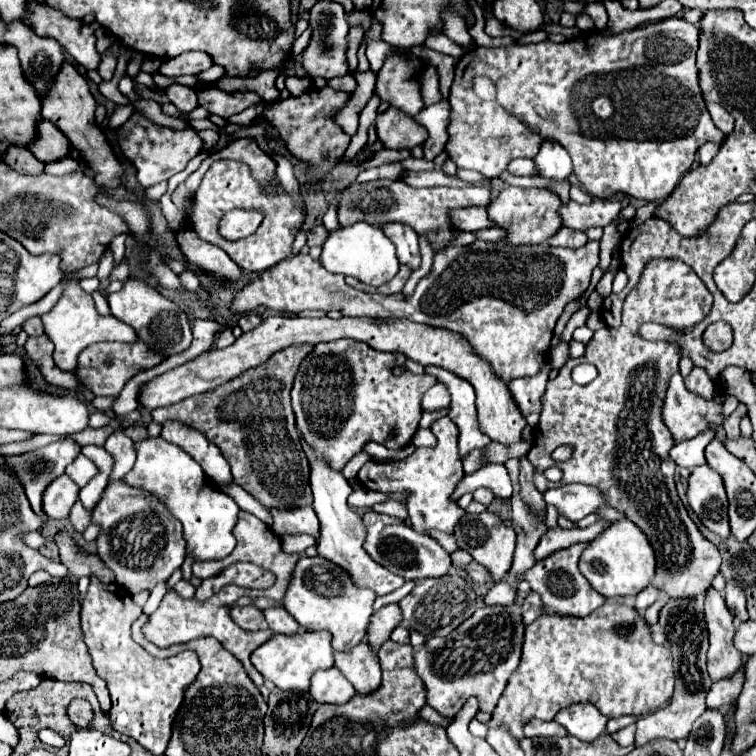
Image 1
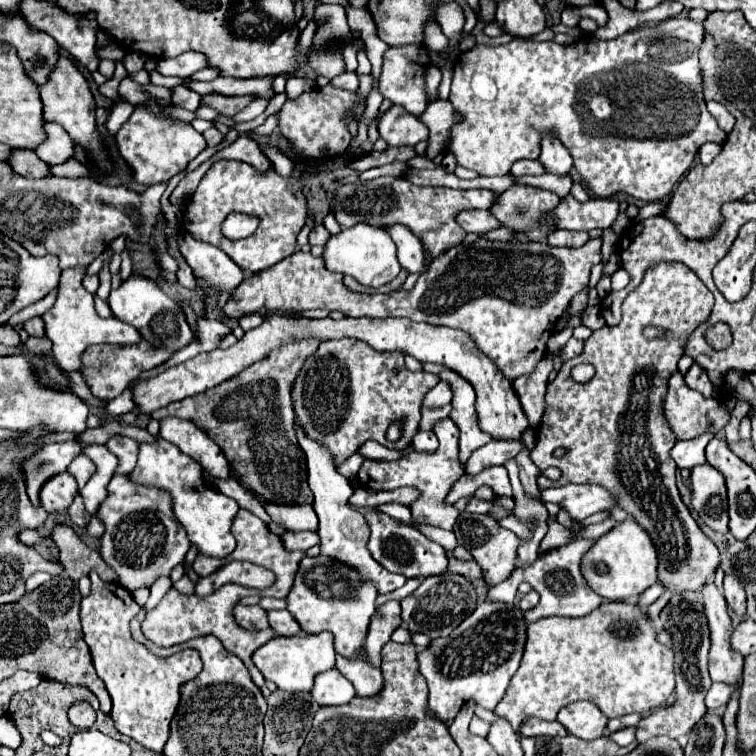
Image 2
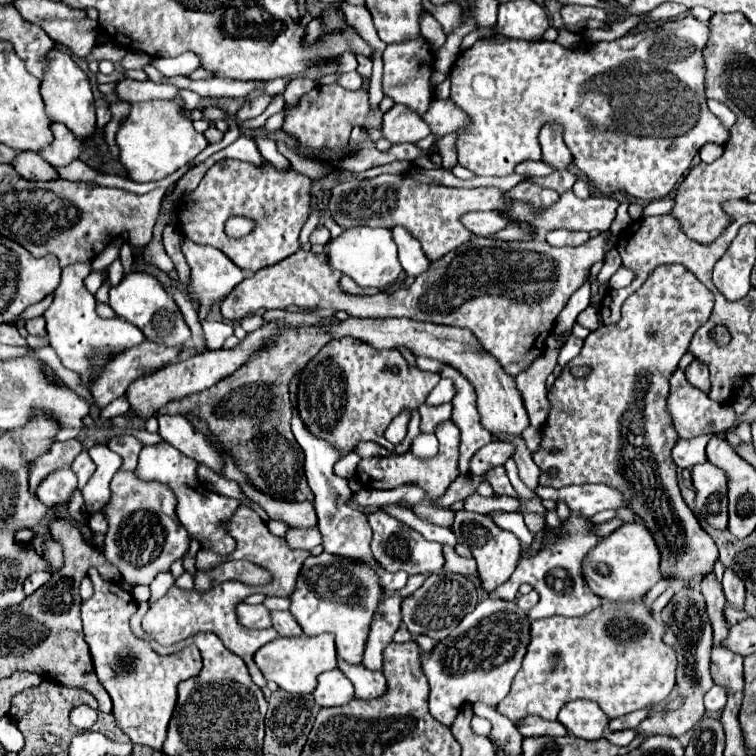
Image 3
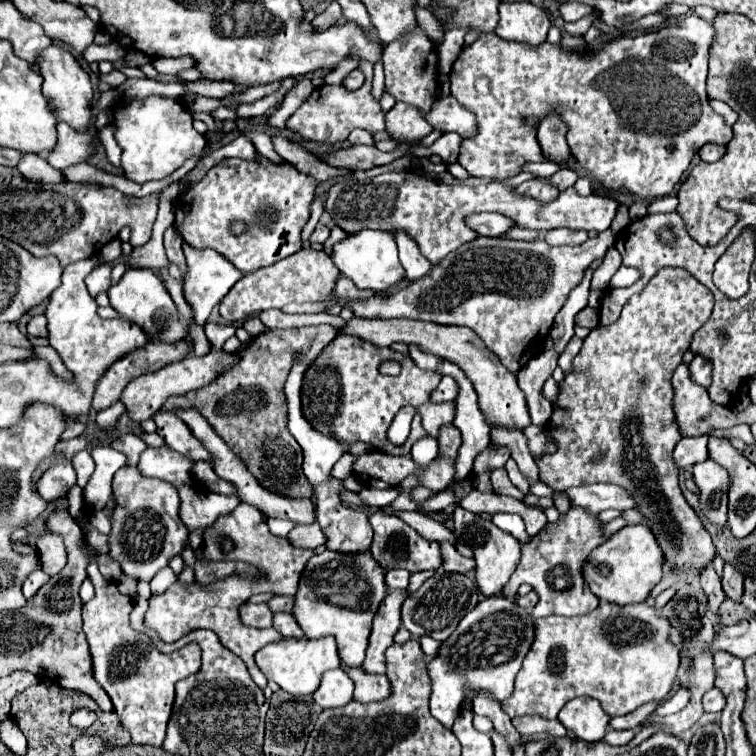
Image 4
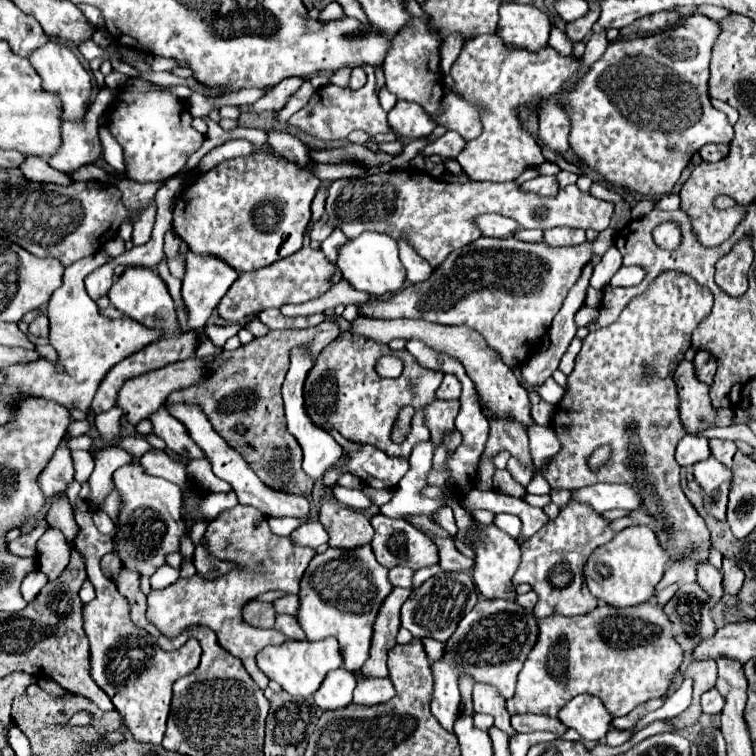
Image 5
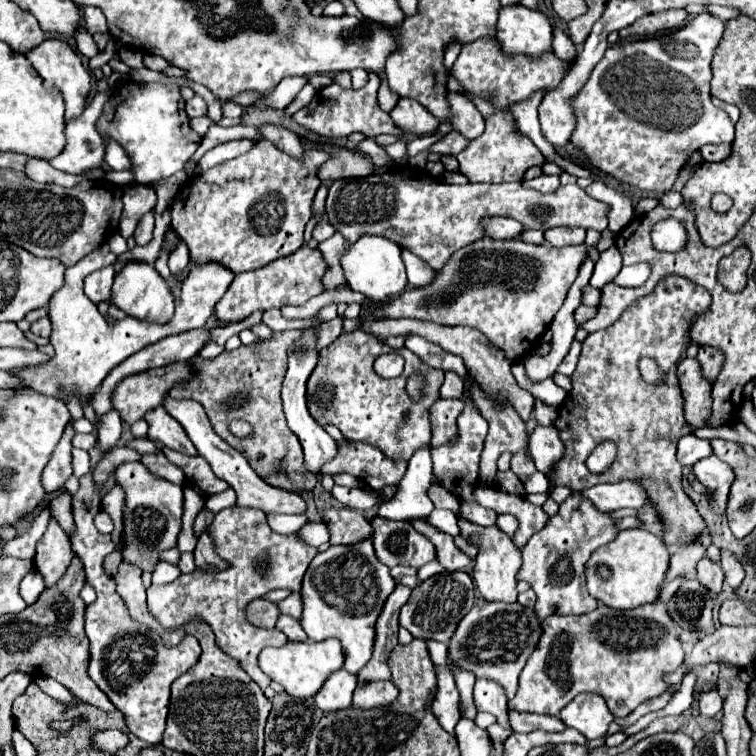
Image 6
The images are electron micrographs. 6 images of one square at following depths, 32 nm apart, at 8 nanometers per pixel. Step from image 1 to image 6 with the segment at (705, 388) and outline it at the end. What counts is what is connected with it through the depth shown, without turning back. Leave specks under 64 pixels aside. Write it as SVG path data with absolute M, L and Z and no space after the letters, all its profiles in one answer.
M700 346L698 360L700 360L702 368L704 368L704 376L708 376L710 380L716 380L716 376L720 374L720 370L724 366L722 350L714 348L714 346Z

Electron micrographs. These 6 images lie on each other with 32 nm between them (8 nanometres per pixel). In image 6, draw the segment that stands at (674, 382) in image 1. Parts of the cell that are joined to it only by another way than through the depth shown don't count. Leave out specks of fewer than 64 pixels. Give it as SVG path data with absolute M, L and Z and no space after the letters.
M686 358L678 364L680 388L684 396L684 418L692 428L706 426L712 412L712 382L702 374L696 358Z

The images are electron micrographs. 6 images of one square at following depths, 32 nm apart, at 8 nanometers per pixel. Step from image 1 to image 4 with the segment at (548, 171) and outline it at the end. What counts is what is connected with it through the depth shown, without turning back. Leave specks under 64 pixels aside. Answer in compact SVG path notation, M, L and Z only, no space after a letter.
M550 112L548 116L544 116L544 120L540 120L538 142L542 146L546 160L556 164L568 160L570 148L566 144L566 132L568 126L564 124L564 120L560 120L560 116L556 116L556 112Z

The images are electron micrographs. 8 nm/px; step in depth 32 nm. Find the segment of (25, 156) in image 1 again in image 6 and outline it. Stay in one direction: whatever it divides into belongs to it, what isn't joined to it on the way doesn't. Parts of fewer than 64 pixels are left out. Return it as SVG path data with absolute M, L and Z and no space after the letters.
M28 160L28 168L26 168L26 176L30 176L36 182L44 182L44 184L58 184L58 186L66 186L72 188L84 180L88 180L86 176L74 176L74 174L66 174L56 170L50 162L46 160Z

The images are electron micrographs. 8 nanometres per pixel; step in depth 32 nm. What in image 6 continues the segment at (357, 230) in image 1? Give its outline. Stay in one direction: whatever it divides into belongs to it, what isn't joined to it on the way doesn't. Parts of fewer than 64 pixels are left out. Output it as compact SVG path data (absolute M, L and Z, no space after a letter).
M362 236L356 244L352 244L348 248L348 252L344 254L342 268L348 278L350 288L354 292L364 294L370 302L392 300L394 296L400 296L400 292L404 292L408 286L400 246L394 244L392 240L384 240L382 236L380 238L378 236Z

